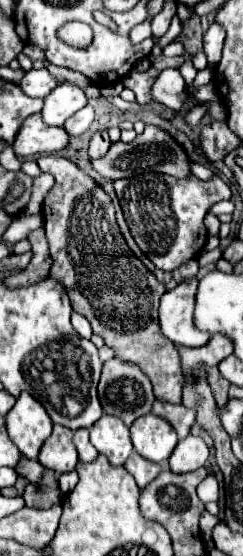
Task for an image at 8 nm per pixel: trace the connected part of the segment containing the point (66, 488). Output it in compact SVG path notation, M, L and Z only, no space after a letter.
M73 470L73 472L61 474L61 476L59 476L59 484L61 484L61 490L63 490L65 494L69 494L69 492L75 488L75 484L77 484L77 472Z

